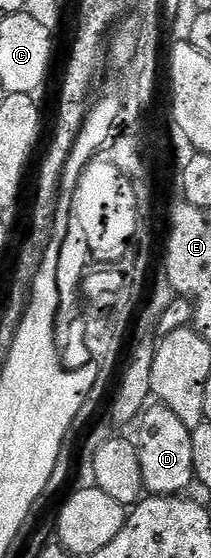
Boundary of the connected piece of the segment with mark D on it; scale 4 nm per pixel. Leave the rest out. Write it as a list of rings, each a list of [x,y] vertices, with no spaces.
[[[161,405],[147,406],[139,414],[136,426],[138,426],[136,446],[145,490],[150,495],[182,495],[185,487],[195,482],[190,436],[192,428],[184,425],[184,421],[180,421],[180,417],[172,413],[172,409]]]

